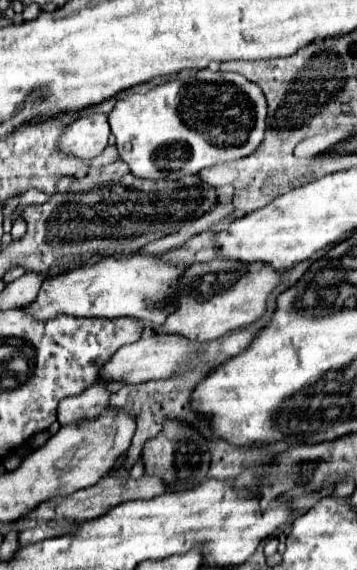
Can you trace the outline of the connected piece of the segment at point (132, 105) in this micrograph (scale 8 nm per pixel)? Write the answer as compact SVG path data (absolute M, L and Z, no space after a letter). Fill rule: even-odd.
M189 70L177 80L155 86L145 94L123 94L117 98L113 112L109 114L111 132L117 138L119 156L129 164L131 172L139 178L151 180L179 180L189 174L199 174L203 168L233 162L249 156L265 136L267 102L253 82L233 72L211 72L211 70Z

